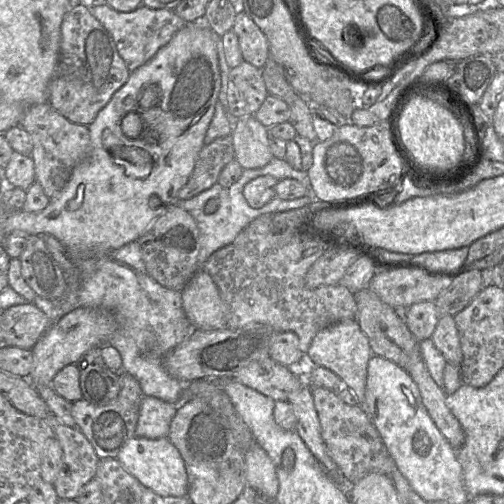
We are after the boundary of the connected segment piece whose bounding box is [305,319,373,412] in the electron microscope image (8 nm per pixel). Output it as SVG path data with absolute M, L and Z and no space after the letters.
M356 319L343 320L320 330L305 356L310 365L322 366L334 372L342 381L343 387L350 389L356 396L357 405L366 412L367 367L373 353Z

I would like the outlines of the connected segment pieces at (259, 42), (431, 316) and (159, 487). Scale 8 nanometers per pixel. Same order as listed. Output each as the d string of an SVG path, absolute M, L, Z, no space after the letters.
M245 12L237 13L232 31L237 35L243 60L262 69L269 57L265 34Z
M422 301L406 309L404 322L414 338L421 342L432 337L440 318L433 301Z
M131 438L119 451L116 459L142 485L160 496L187 497L188 477L185 463L168 438Z

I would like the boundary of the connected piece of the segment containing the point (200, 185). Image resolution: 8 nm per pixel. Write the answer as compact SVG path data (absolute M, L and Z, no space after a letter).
M232 136L215 139L200 150L193 171L177 193L177 199L190 199L214 185L221 170L235 159Z

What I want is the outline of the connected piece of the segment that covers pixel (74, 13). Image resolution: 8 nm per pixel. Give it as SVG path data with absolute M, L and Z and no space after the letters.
M73 2L61 24L58 63L48 86L48 103L51 107L70 122L88 126L113 94L126 83L130 73L107 29L92 15L88 6Z

